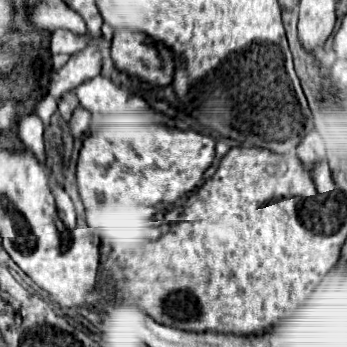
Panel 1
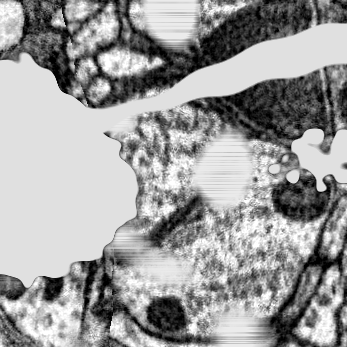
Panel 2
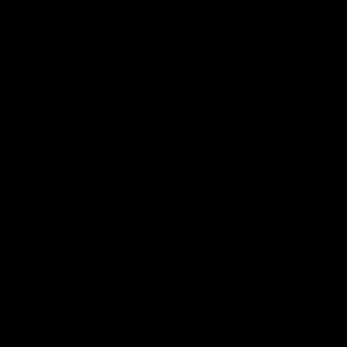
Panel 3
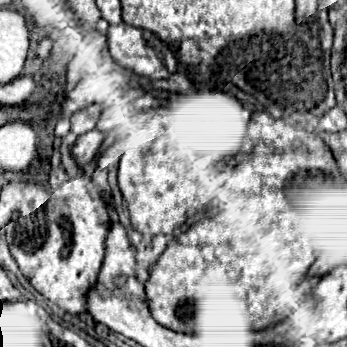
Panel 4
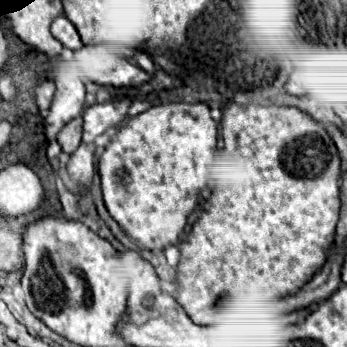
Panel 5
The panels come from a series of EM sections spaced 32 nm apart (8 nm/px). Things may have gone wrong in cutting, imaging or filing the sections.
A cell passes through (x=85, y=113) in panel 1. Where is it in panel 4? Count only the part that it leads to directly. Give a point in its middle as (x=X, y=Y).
(x=83, y=152)

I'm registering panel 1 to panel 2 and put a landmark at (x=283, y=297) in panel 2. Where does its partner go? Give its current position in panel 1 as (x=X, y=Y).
(x=297, y=301)

